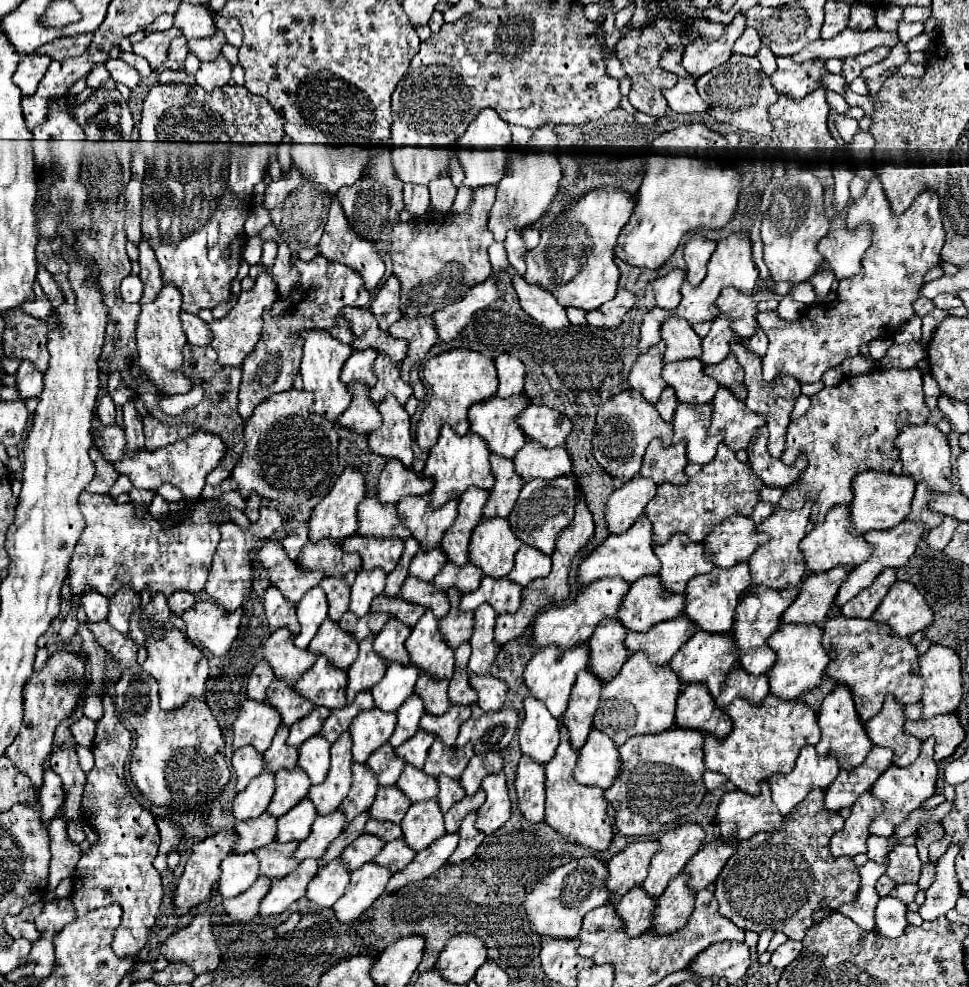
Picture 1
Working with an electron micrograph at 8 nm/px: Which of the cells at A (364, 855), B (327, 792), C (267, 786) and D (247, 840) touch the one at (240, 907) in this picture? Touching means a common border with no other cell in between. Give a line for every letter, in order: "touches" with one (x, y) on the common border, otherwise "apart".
A: apart
B: apart
C: apart
D: apart

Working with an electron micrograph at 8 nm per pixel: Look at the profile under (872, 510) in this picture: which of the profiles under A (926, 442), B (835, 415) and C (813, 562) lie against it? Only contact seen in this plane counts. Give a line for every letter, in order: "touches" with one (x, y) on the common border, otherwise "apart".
A: touches (910, 475)
B: touches (861, 471)
C: touches (850, 524)

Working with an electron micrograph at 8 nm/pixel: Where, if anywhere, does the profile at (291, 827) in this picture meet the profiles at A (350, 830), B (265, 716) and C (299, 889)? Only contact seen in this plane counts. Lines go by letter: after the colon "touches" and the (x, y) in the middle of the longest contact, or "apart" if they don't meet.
A: apart
B: apart
C: apart

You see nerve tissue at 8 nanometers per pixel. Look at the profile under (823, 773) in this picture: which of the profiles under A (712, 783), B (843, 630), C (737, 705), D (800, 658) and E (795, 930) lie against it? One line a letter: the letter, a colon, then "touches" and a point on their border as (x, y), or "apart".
A: apart
B: apart
C: touches (794, 764)
D: apart
E: touches (804, 798)

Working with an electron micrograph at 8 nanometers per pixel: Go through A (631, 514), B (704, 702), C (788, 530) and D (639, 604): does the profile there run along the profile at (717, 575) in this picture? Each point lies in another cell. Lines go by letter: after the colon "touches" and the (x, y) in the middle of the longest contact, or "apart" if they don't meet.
A: apart
B: apart
C: touches (749, 571)
D: touches (684, 603)

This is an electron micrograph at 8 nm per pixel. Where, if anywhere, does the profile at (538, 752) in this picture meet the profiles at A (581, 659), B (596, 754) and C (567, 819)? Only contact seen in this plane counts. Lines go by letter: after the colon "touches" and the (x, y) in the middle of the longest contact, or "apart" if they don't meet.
A: touches (545, 706)
B: apart
C: touches (558, 744)

